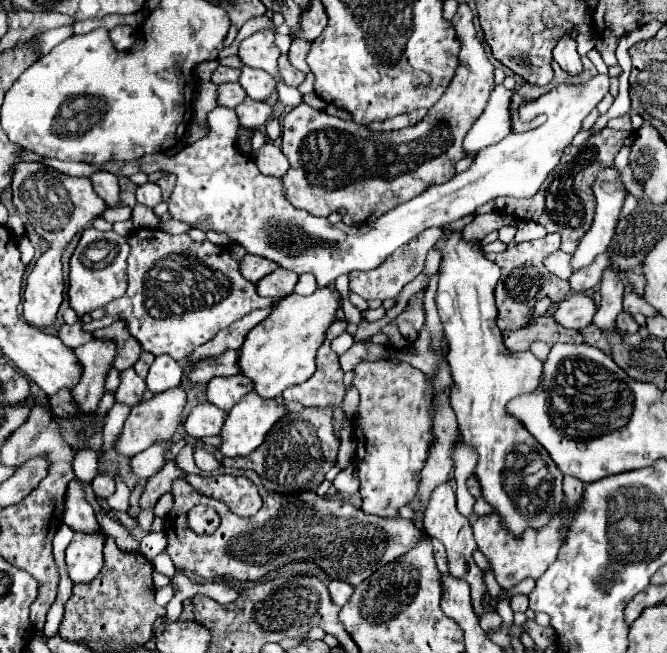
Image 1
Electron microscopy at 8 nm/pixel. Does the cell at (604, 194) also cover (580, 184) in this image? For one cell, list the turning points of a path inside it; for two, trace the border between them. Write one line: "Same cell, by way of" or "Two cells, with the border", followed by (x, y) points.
Two cells, with the border (587, 230), (591, 227), (592, 217), (595, 217), (596, 204), (591, 190), (592, 181), (595, 181), (600, 169), (607, 168), (608, 165), (614, 165)

